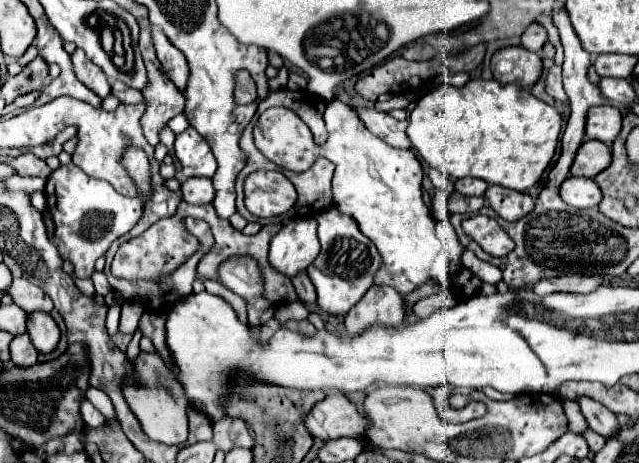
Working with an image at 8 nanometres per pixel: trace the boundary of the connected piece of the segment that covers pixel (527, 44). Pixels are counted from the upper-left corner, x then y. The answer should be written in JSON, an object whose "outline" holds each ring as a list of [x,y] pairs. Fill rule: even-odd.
{"outline":[[[537,23],[529,25],[525,29],[525,33],[521,35],[521,45],[525,49],[529,49],[529,51],[541,51],[545,41],[547,41],[547,31],[541,25],[537,25]]]}

